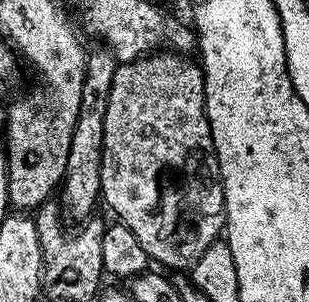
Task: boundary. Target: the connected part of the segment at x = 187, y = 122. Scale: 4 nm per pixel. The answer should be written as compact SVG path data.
M160 50L128 64L120 63L113 74L113 90L109 90L109 110L105 110L99 187L102 203L119 215L118 223L137 234L145 254L154 263L164 264L159 265L164 269L190 270L225 228L223 181L219 179L219 159L205 106L203 70L192 60Z

